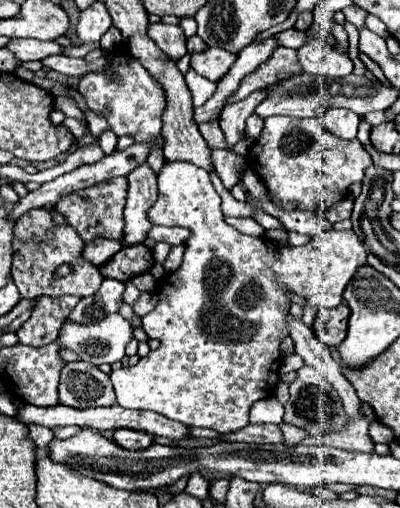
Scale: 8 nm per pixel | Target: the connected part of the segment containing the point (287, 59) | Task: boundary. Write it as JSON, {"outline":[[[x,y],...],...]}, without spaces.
{"outline":[[[277,47],[273,51],[273,55],[251,75],[247,75],[247,79],[241,81],[237,93],[229,99],[229,103],[235,103],[239,99],[245,99],[249,93],[257,91],[257,89],[265,89],[269,85],[273,85],[277,79],[289,77],[289,75],[297,75],[301,73],[301,65],[297,63],[297,51],[295,49],[287,49],[287,47]]]}

